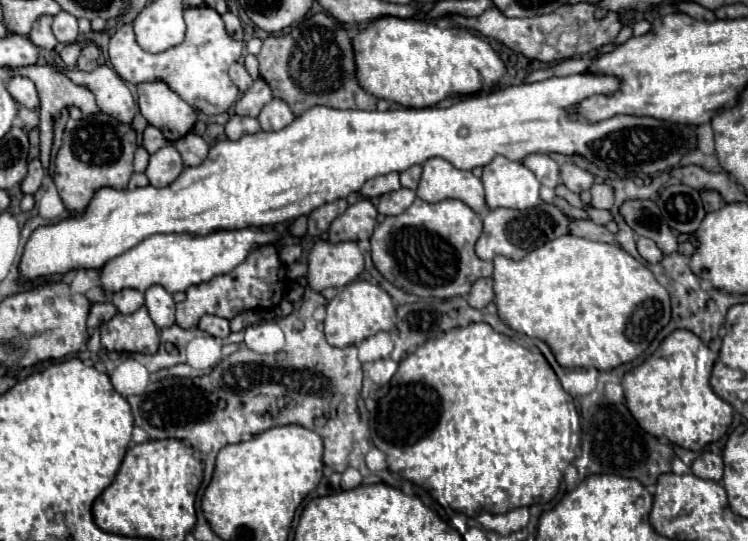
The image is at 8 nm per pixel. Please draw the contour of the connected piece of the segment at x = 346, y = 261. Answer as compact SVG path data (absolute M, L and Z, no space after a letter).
M316 241L308 255L308 285L314 291L344 287L364 271L364 257L358 243Z

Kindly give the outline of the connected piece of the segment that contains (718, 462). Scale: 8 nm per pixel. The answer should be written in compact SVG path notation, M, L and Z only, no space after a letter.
M704 451L700 453L694 463L692 463L692 473L700 479L712 479L712 481L720 481L722 479L722 471L724 471L724 463L722 457L712 453L712 451Z

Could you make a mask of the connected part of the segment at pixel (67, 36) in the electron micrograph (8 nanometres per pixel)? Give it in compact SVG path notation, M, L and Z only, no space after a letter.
M60 11L54 17L52 31L54 31L54 35L60 43L64 43L64 45L74 43L78 39L78 21L76 21L74 15L68 15L66 11Z

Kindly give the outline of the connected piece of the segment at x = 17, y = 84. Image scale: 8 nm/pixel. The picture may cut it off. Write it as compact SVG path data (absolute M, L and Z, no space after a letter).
M12 77L8 81L8 91L26 109L32 109L32 111L40 109L40 99L38 99L36 87L34 87L34 83L30 79L26 79L26 77Z

